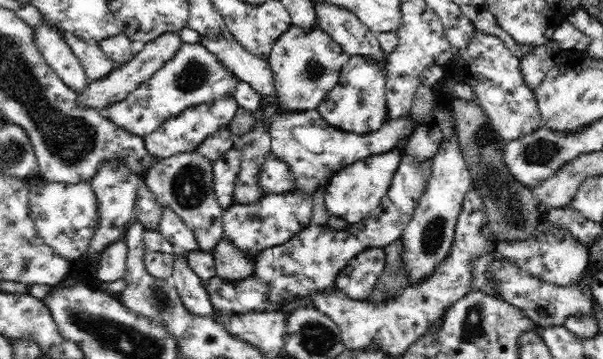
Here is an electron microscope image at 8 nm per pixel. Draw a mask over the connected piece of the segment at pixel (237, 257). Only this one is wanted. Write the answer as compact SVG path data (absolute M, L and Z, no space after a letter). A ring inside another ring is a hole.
M226 236L219 241L218 248L211 253L215 260L217 277L224 282L238 282L254 275L253 264Z

